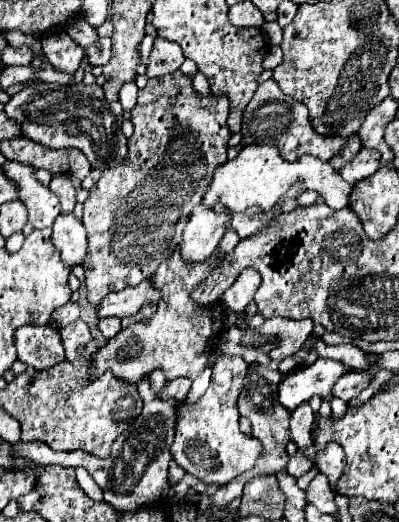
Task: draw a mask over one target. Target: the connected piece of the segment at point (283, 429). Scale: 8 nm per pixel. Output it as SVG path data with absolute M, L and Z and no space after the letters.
M251 364L249 366L249 372L247 372L247 376L245 376L245 386L243 386L243 390L241 390L241 394L239 394L239 400L237 400L237 408L239 408L239 414L243 414L245 418L249 418L249 422L251 422L251 426L253 426L253 436L255 438L259 438L261 440L261 444L263 444L263 454L261 454L261 458L257 460L257 464L255 466L241 474L241 476L237 476L233 482L229 482L229 484L223 484L215 494L211 494L209 498L217 504L217 506L227 506L233 498L237 498L242 495L245 484L255 476L277 476L277 474L281 474L281 472L285 472L287 470L287 460L289 460L289 454L287 454L287 450L285 450L285 446L287 446L287 442L289 442L289 410L285 410L285 408L281 408L279 406L279 402L277 402L277 386L275 384L271 384L271 382L267 382L259 372L257 372L257 368L255 368L255 364Z

